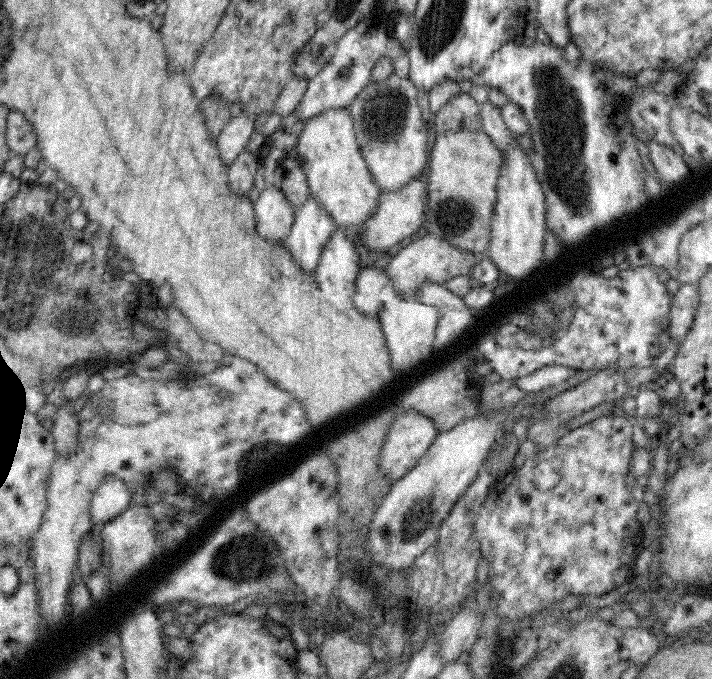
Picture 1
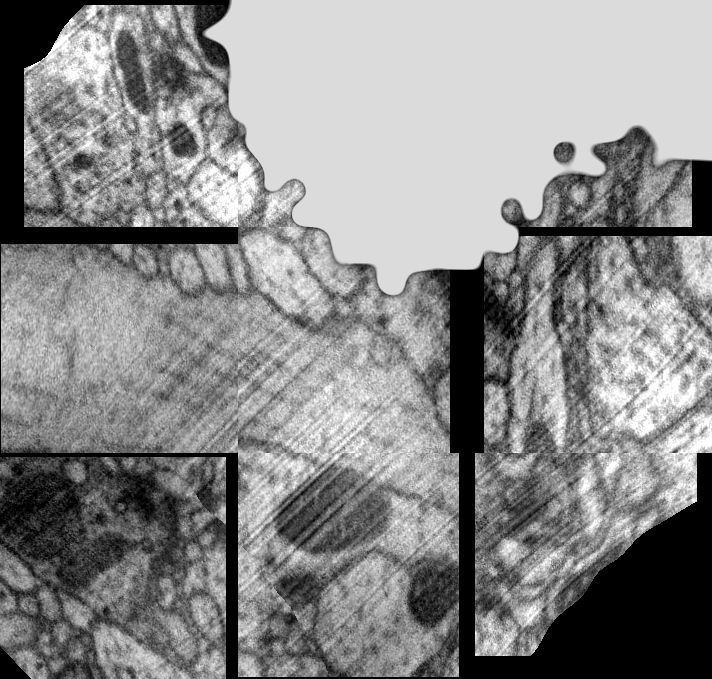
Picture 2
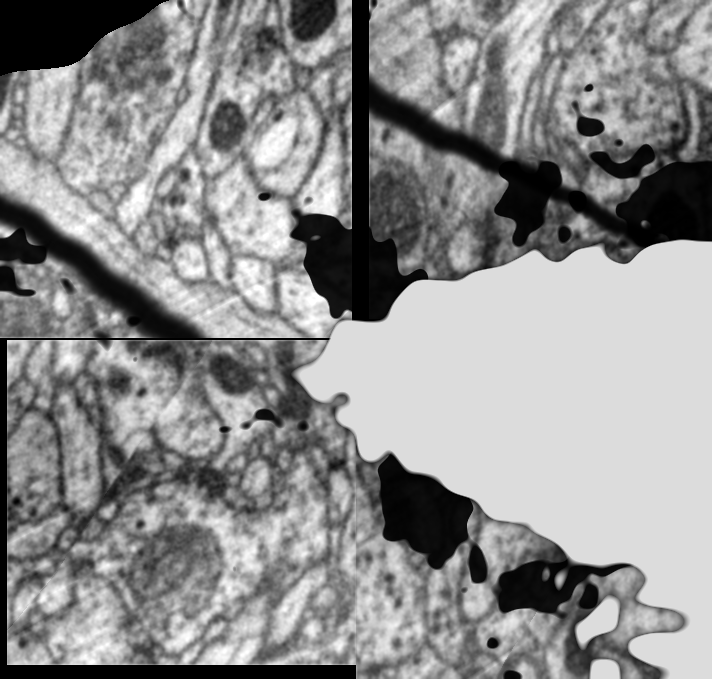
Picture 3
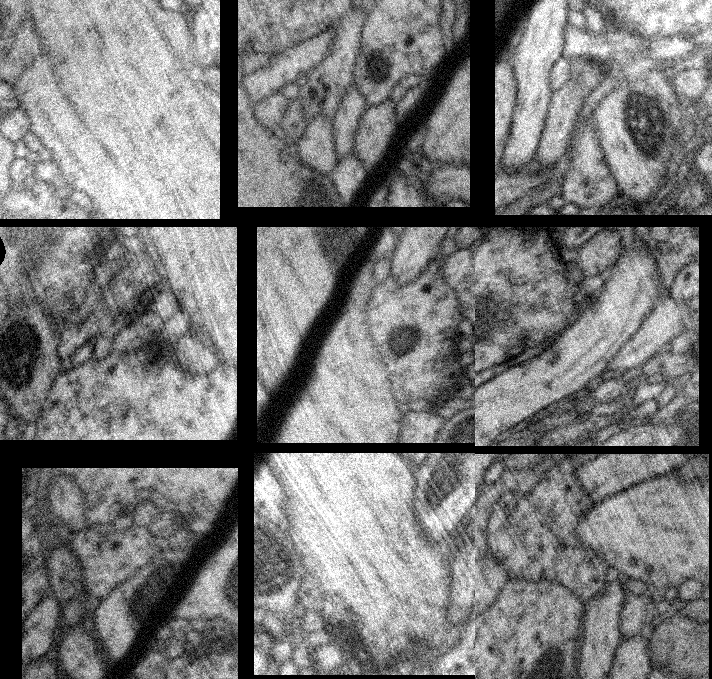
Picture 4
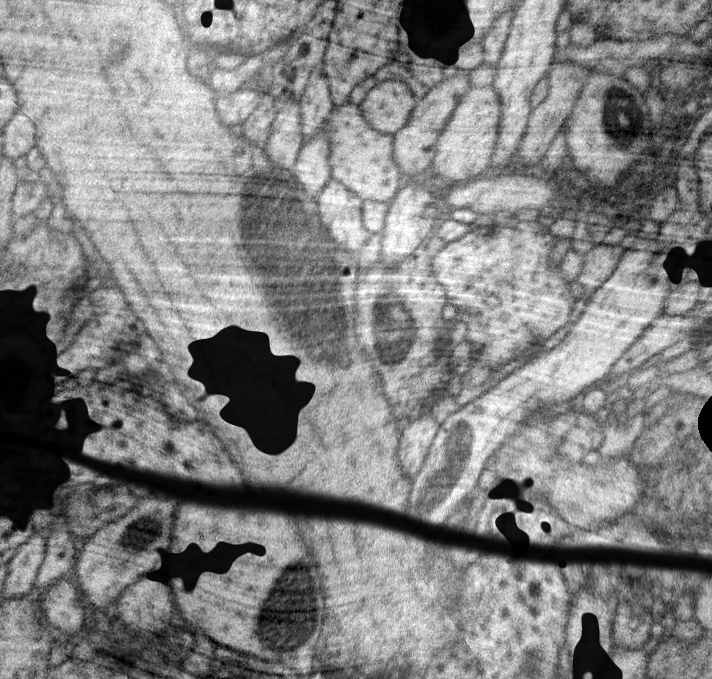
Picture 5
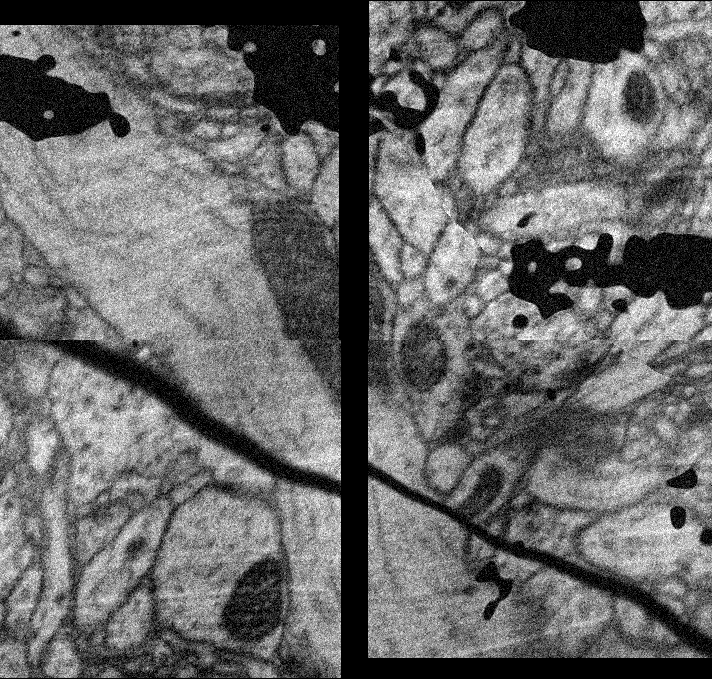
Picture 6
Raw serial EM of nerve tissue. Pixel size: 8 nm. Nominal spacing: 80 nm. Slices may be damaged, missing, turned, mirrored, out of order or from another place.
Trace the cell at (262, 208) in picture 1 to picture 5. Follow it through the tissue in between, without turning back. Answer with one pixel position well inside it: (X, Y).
(285, 141)

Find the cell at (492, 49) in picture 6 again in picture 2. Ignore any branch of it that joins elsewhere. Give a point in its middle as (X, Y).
(242, 184)

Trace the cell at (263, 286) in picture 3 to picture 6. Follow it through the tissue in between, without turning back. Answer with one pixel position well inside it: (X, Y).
(329, 201)

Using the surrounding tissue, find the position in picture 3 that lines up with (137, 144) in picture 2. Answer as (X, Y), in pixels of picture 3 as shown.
(178, 117)

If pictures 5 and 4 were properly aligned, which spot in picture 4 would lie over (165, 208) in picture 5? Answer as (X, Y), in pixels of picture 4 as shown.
(195, 205)

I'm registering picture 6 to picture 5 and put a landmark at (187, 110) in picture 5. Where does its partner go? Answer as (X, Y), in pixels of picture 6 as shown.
(171, 166)

